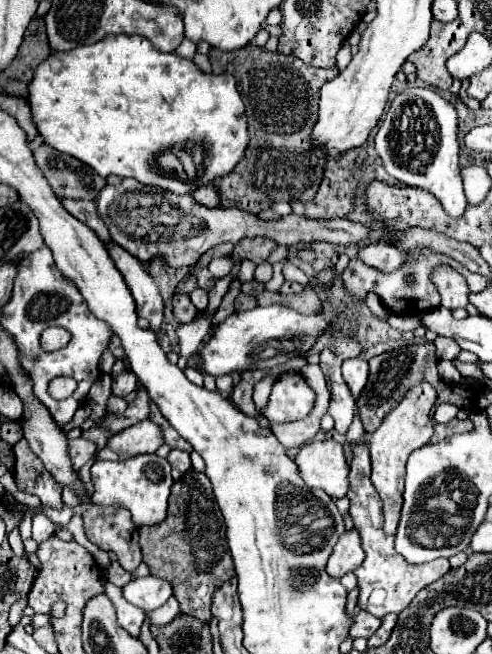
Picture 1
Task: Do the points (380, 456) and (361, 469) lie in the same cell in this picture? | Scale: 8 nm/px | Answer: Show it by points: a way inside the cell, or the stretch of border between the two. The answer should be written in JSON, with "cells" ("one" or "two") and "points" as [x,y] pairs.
{"cells":"two","points":[[366,440],[369,446],[370,462],[372,465],[371,483],[375,486],[382,501],[383,529],[388,536],[393,537]]}

